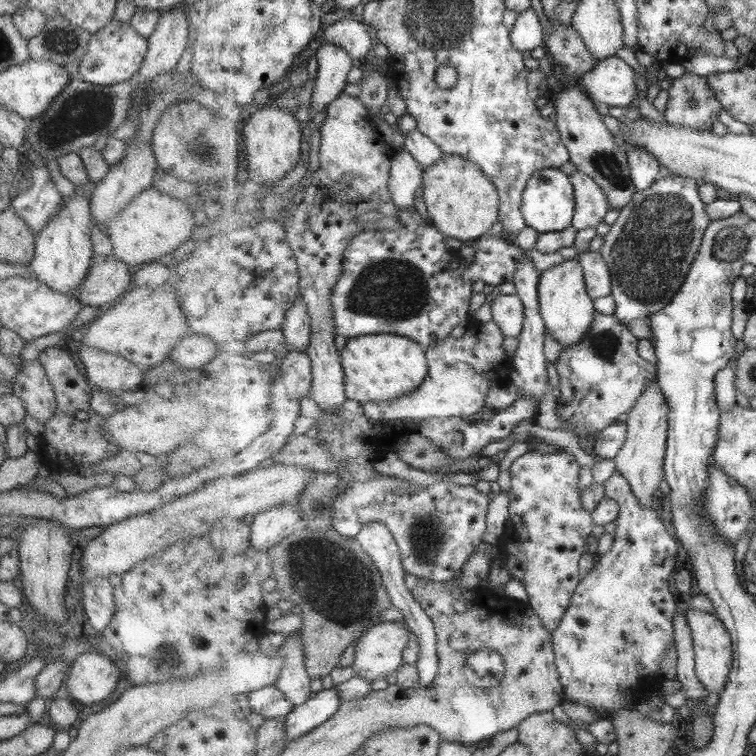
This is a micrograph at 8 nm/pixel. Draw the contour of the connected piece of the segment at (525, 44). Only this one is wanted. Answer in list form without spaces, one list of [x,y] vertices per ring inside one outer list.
[[[529,9],[518,15],[513,21],[511,36],[513,44],[521,52],[525,50],[535,50],[539,46],[544,46],[543,26],[539,22],[539,16],[535,10]]]

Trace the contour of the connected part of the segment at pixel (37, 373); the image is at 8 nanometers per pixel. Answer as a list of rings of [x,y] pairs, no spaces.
[[[28,360],[12,382],[12,394],[25,403],[25,414],[42,424],[53,416],[56,401],[49,380],[37,360]]]

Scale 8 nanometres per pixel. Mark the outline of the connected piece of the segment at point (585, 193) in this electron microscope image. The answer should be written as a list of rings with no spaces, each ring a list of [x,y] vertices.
[[[578,168],[570,175],[576,192],[576,214],[572,226],[578,230],[596,228],[605,222],[612,205],[600,184]]]

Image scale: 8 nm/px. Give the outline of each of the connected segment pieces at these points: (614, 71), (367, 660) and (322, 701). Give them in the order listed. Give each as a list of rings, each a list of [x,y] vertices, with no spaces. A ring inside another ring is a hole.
[[[621,58],[600,60],[595,69],[579,79],[579,85],[588,93],[593,102],[604,102],[626,110],[637,98],[635,70]]]
[[[404,621],[373,625],[356,645],[352,668],[365,680],[377,680],[395,674],[404,665],[405,647],[411,630]]]
[[[337,688],[323,689],[286,716],[287,741],[301,738],[317,726],[327,722],[340,708],[343,698],[339,698]]]

